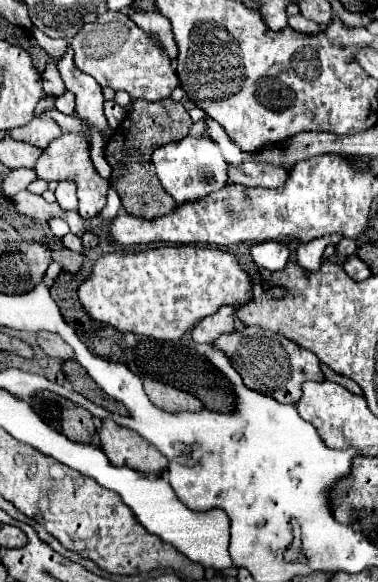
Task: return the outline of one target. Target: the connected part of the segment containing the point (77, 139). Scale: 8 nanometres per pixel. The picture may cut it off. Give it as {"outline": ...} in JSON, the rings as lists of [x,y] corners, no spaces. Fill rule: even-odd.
{"outline":[[[62,134],[58,140],[52,140],[50,146],[42,152],[42,156],[36,162],[36,174],[42,180],[74,180],[77,186],[77,197],[80,200],[78,206],[78,214],[84,220],[94,218],[106,204],[106,192],[108,192],[108,182],[102,180],[98,176],[98,172],[94,170],[92,162],[90,162],[90,154],[88,154],[88,142],[84,140],[84,136],[80,134]]]}

